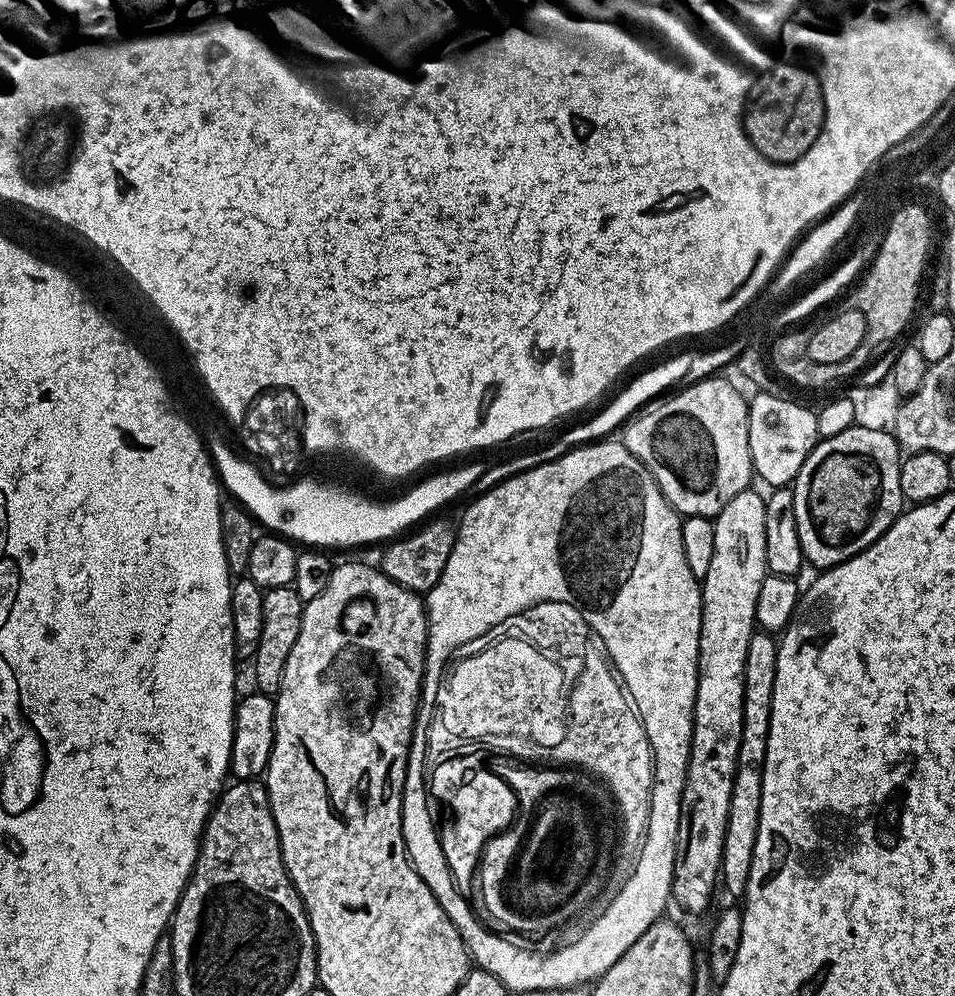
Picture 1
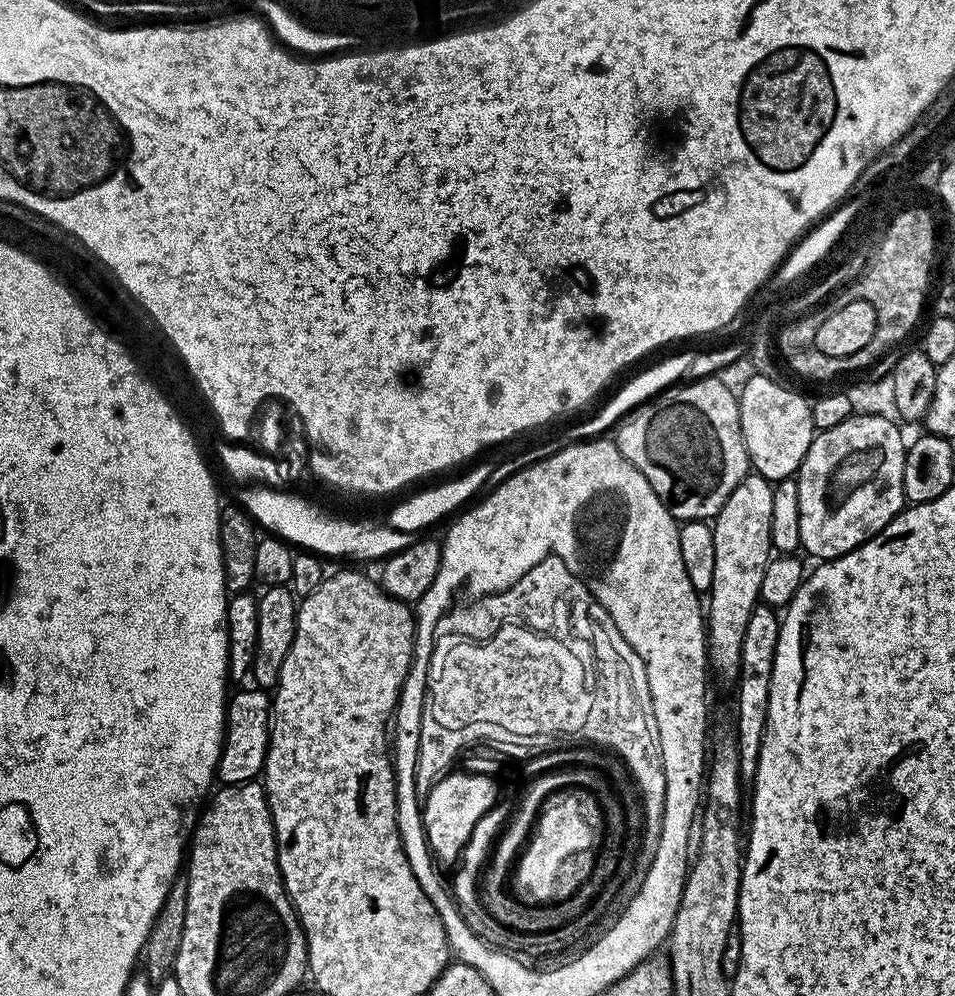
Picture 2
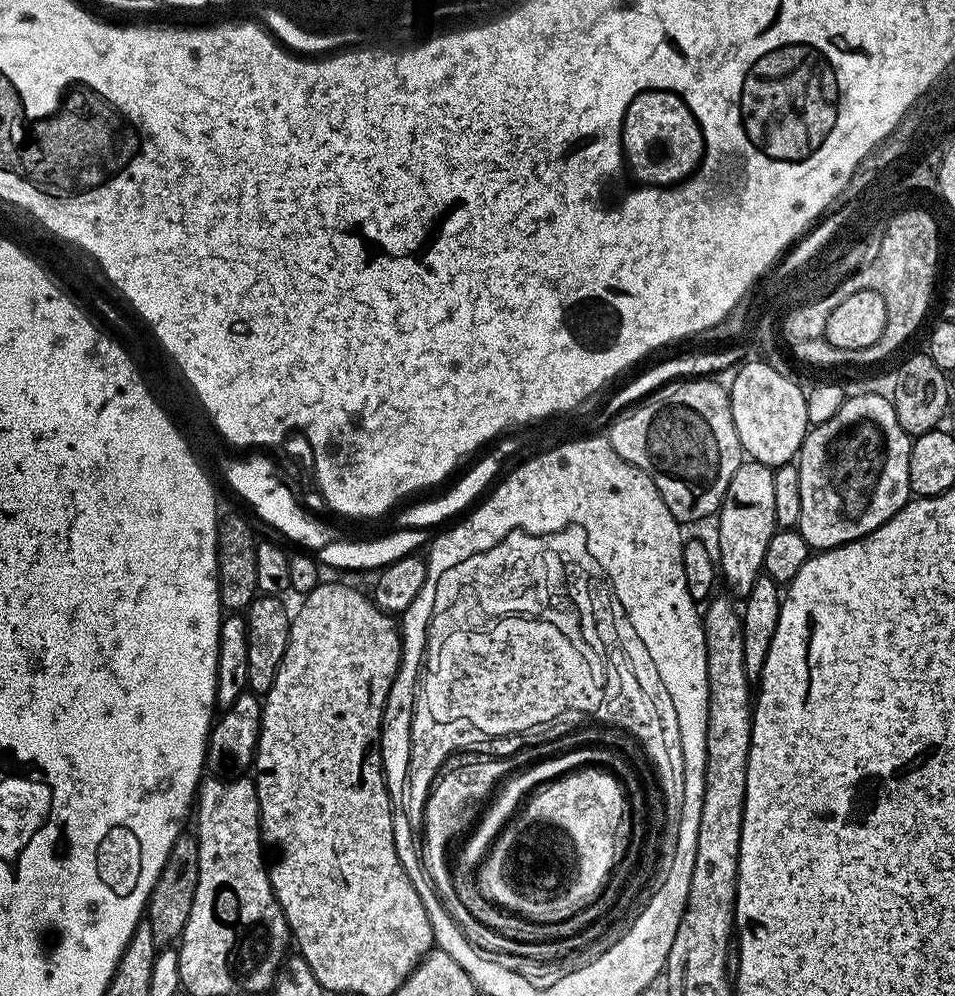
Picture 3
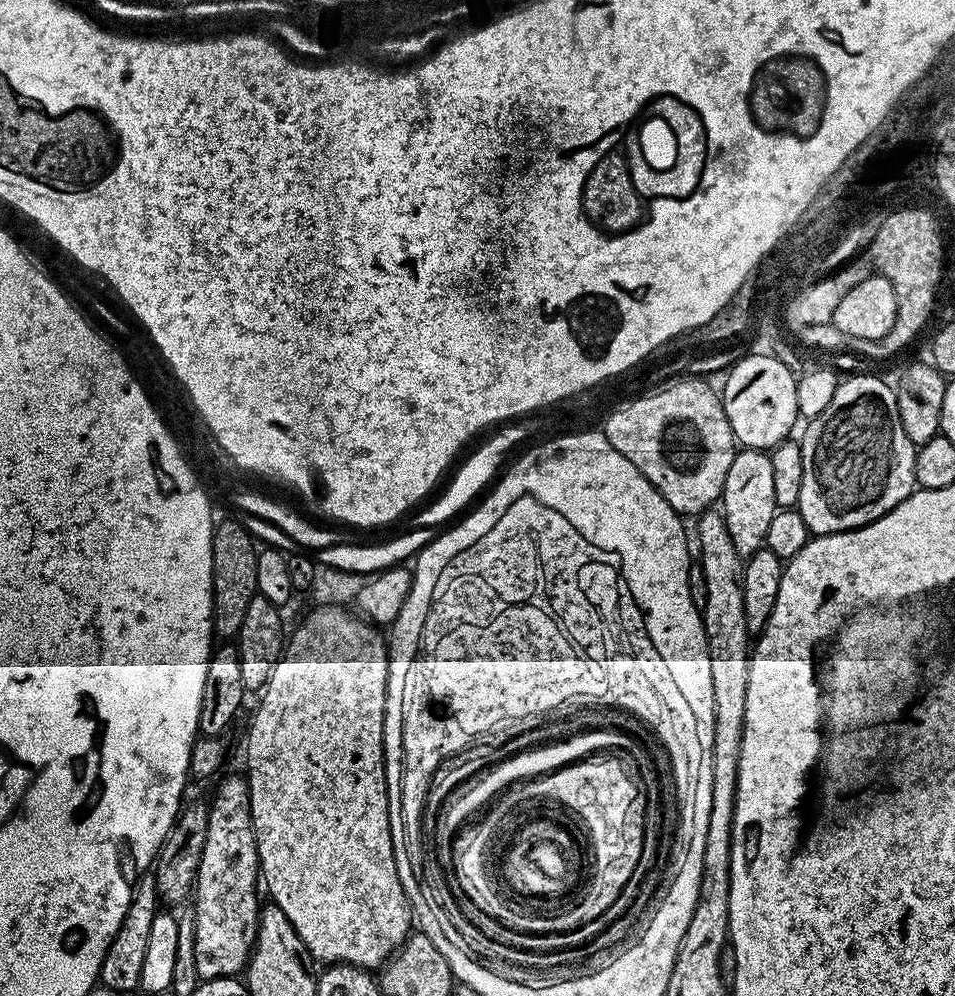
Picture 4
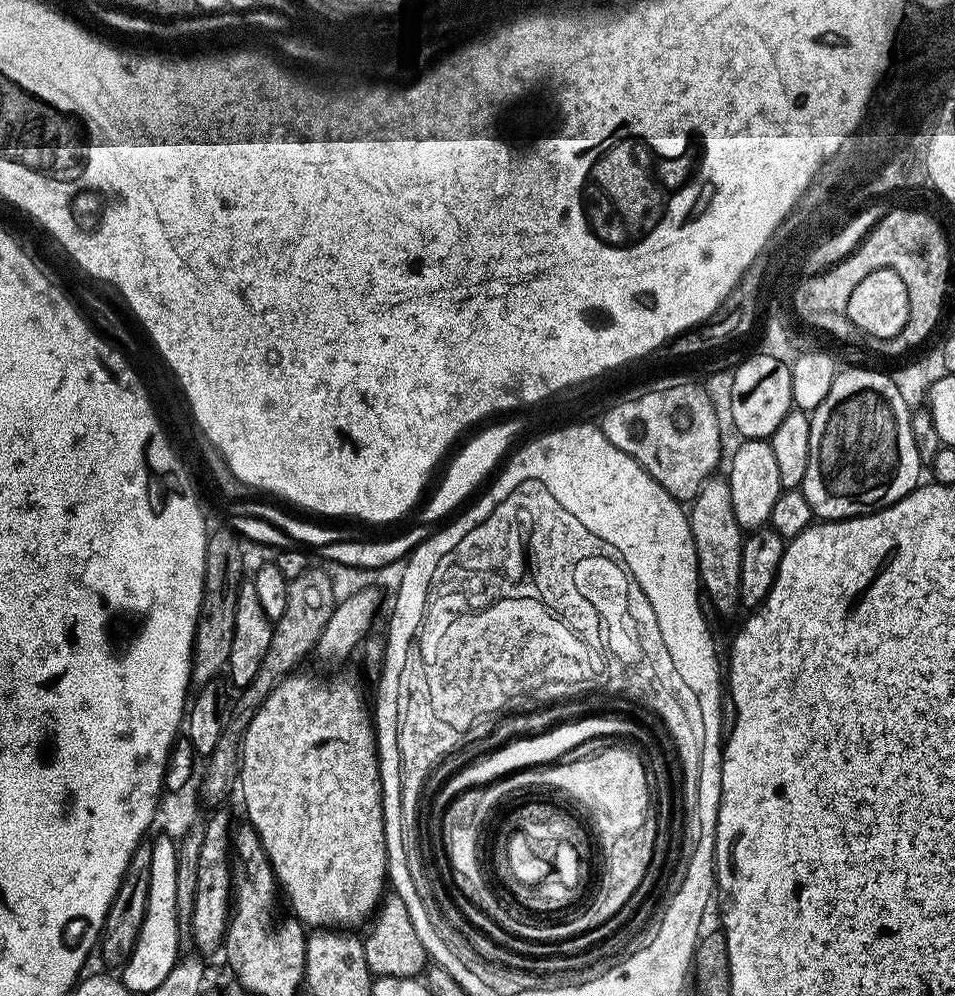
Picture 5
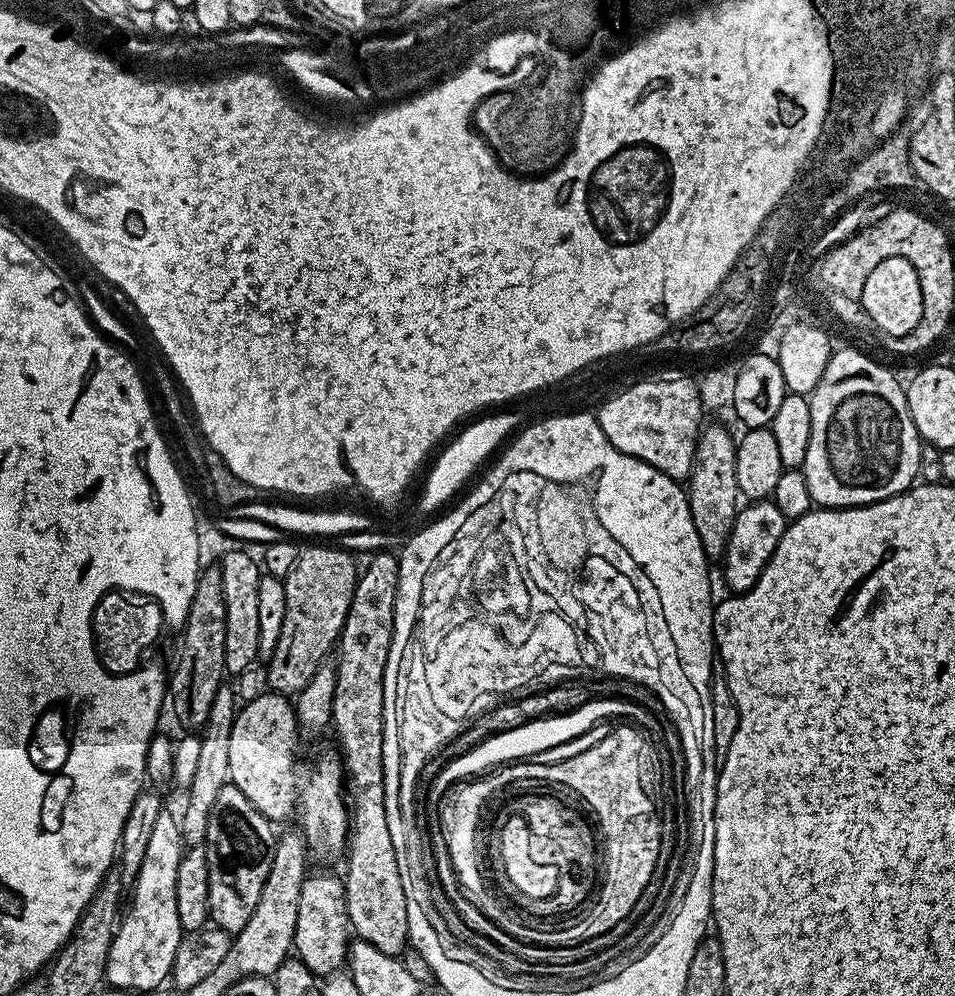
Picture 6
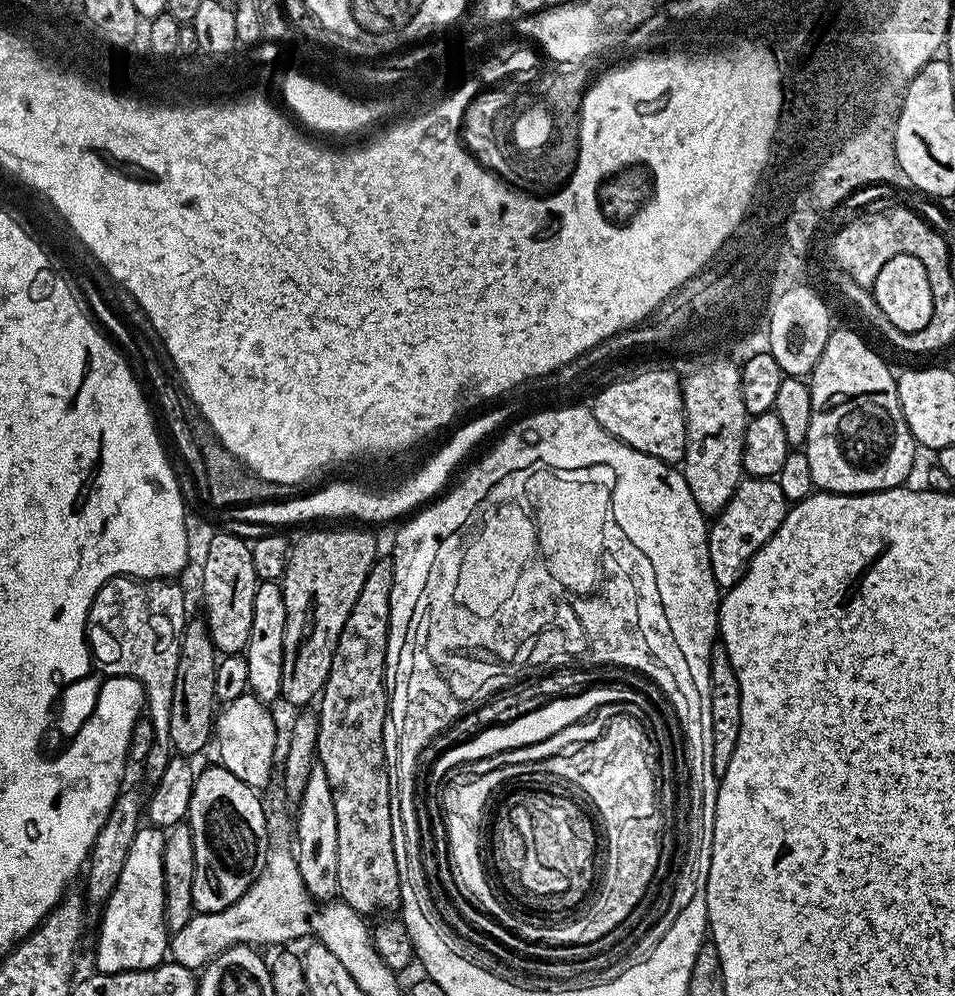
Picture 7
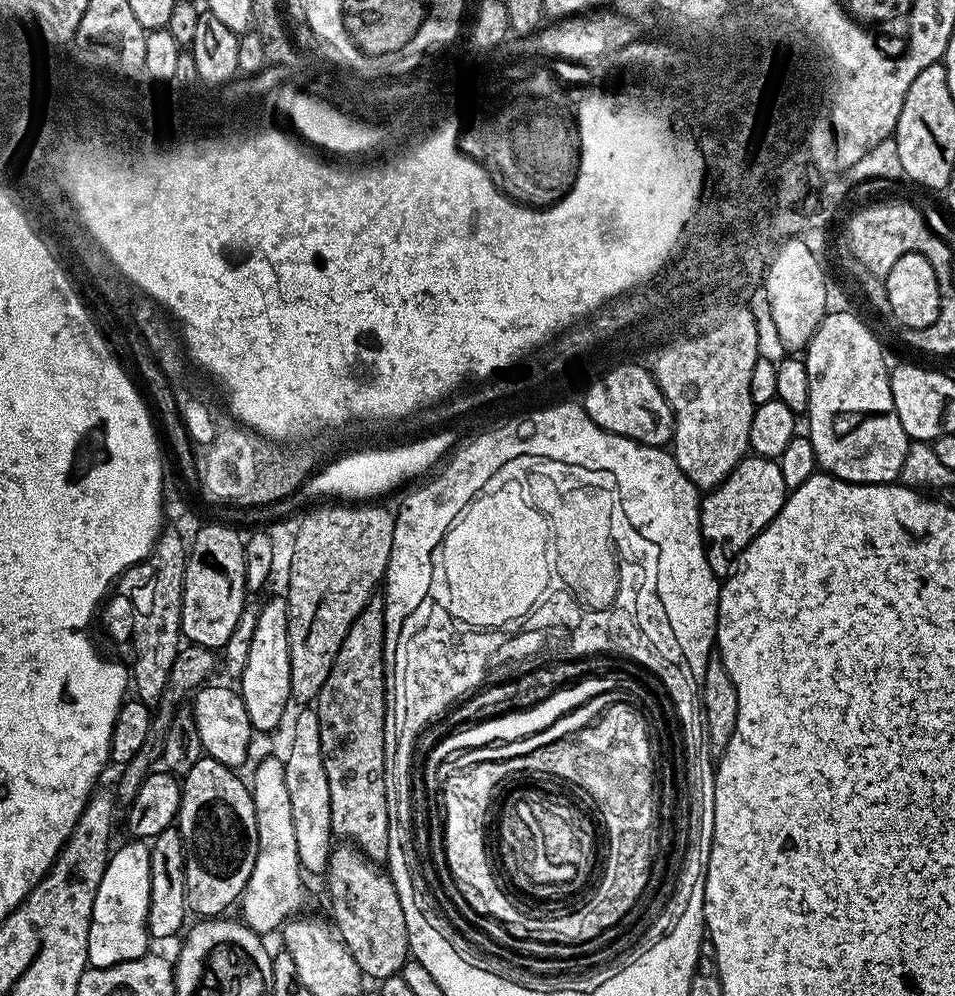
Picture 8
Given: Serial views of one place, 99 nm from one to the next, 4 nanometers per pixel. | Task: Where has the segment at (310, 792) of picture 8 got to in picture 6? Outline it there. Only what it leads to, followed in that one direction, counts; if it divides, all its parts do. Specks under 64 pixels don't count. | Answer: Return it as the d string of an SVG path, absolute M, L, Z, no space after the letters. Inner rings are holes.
M309 875L302 886L302 902L298 906L295 955L317 977L327 978L345 967L349 951L350 925L343 879L339 875Z

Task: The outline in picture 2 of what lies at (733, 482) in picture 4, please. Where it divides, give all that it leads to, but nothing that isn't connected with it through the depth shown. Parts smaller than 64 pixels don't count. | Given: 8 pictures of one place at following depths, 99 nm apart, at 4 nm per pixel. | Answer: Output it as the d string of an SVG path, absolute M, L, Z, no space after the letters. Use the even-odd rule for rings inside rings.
M749 474L726 498L722 510L714 517L711 525L714 538L714 578L712 588L706 593L706 639L708 642L708 662L713 673L720 676L739 677L742 658L742 634L746 634L746 622L760 600L762 574L774 549L770 538L770 509L774 506L773 485L765 476Z

